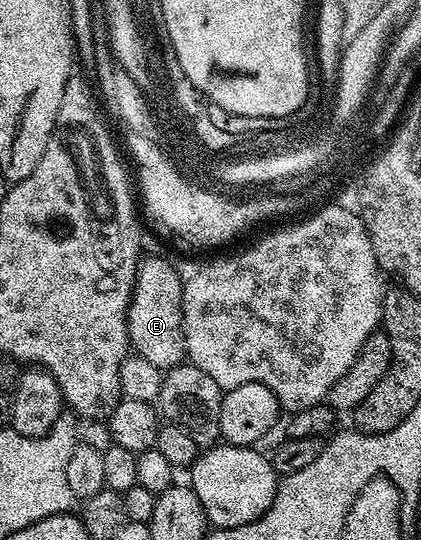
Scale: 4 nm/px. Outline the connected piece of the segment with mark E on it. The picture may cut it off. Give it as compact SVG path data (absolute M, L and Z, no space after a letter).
M152 255L139 264L136 272L136 283L132 287L132 300L128 302L128 341L135 354L146 357L150 365L158 365L158 369L167 373L172 367L185 362L184 350L184 285L176 267L168 259L160 255Z

